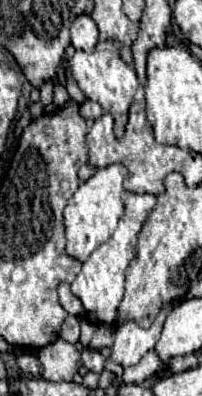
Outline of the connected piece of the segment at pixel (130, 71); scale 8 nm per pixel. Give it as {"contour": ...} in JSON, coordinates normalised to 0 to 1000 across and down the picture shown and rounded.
{"contour":[[[515,104],[515,109],[485,109],[455,134],[376,129],[366,144],[337,154],[347,169],[356,169],[356,189],[386,210],[386,220],[406,225],[406,235],[446,255],[495,260],[515,285],[545,285],[564,295],[564,341],[584,351],[604,351],[604,341],[614,341],[614,321],[624,321],[624,306],[634,306],[634,270],[644,270],[653,245],[683,225],[673,179],[663,179],[663,169],[614,159],[594,129],[604,129],[604,109]]]}

